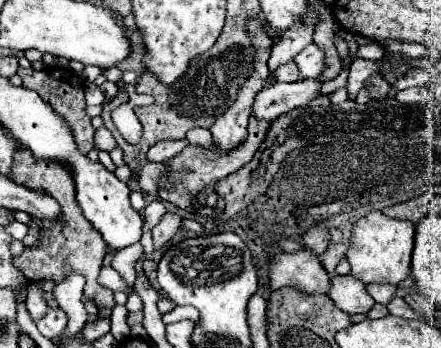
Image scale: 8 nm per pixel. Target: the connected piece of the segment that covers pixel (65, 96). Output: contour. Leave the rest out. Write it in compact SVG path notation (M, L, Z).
M45 67L41 71L33 71L33 69L19 69L19 77L23 79L23 87L27 89L33 89L41 95L43 101L47 101L55 113L59 113L71 127L73 131L73 139L79 147L79 151L83 155L87 155L91 149L93 149L93 135L95 135L95 129L91 127L91 117L85 113L85 95L83 95L83 83L77 75L71 75L69 71L65 69L59 69L59 67Z

